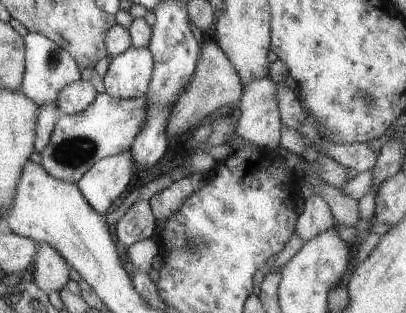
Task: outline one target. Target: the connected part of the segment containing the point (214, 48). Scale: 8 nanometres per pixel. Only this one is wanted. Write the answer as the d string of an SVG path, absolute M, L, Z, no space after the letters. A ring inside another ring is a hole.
M201 39L200 41L201 61L196 64L194 75L190 78L188 86L180 94L178 102L171 109L171 114L166 124L168 144L173 138L177 139L183 134L187 135L192 130L195 130L208 115L223 106L227 106L227 104L235 104L241 110L244 90L236 68L231 64L231 61L217 42L204 42Z

